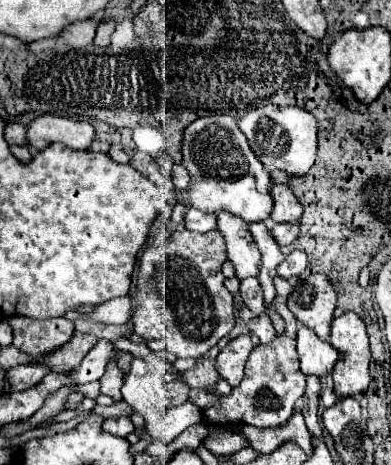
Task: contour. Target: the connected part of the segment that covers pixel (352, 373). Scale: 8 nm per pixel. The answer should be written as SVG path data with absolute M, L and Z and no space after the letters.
M346 312L340 318L334 318L332 322L332 334L330 334L330 344L338 350L338 360L332 368L332 380L334 380L334 390L338 398L348 398L356 396L360 392L368 390L370 384L370 374L368 374L368 364L370 364L370 348L368 348L368 336L366 336L366 326L360 320L358 314Z

